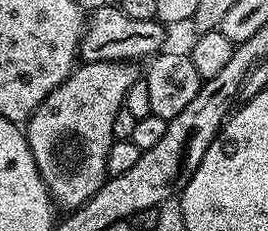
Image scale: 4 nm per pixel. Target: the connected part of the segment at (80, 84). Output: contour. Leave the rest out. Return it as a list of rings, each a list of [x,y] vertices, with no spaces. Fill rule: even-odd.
[[[93,60],[81,63],[53,92],[49,92],[48,97],[28,117],[26,135],[32,157],[38,166],[38,174],[48,187],[53,201],[59,207],[61,204],[64,210],[81,208],[104,185],[108,176],[108,155],[113,141],[114,114],[118,114],[118,110],[123,108],[130,86],[134,86],[138,79],[136,68],[135,63],[122,60]]]

